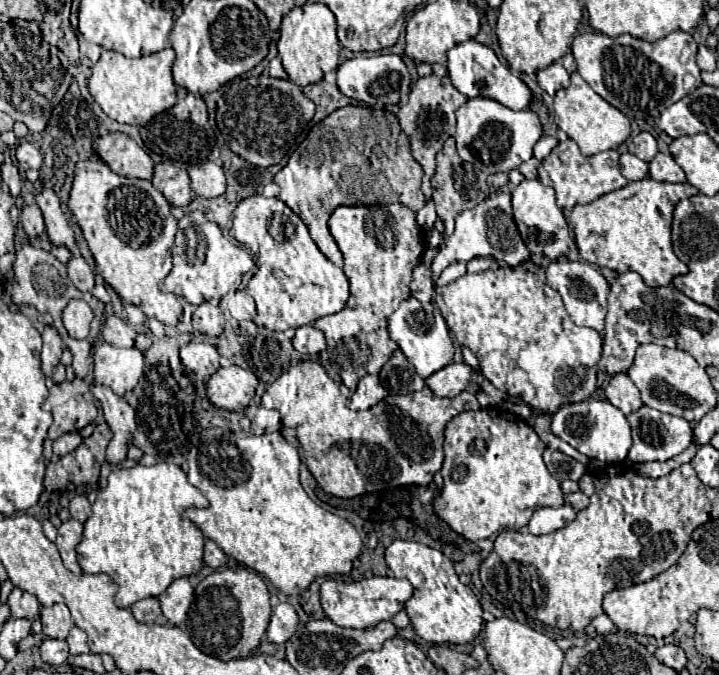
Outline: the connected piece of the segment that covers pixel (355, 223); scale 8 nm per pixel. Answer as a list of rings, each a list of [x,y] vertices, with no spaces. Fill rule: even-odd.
[[[403,204],[339,206],[329,218],[329,230],[345,258],[343,272],[349,280],[351,296],[341,312],[315,320],[315,328],[325,334],[327,352],[337,362],[343,384],[353,392],[359,378],[379,374],[397,348],[389,338],[387,318],[401,300],[411,296],[409,282],[425,250],[425,240],[415,212]]]

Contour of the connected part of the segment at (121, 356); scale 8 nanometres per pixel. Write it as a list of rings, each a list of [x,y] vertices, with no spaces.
[[[107,342],[95,348],[93,382],[111,388],[117,396],[133,390],[143,376],[143,354],[137,348],[115,348]]]

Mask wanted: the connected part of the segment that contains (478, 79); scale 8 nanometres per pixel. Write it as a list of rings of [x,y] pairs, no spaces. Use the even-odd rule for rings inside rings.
[[[467,40],[451,48],[447,56],[449,56],[449,78],[453,86],[467,98],[487,96],[511,110],[525,110],[531,104],[531,90],[527,88],[527,84],[515,74],[511,74],[511,70],[499,62],[499,58],[491,48],[479,44],[477,40]]]

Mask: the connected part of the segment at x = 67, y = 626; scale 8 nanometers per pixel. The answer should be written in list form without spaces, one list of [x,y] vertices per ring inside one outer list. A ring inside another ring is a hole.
[[[53,604],[49,608],[41,608],[41,622],[43,622],[43,634],[57,640],[65,640],[69,630],[73,628],[73,620],[65,604]]]

